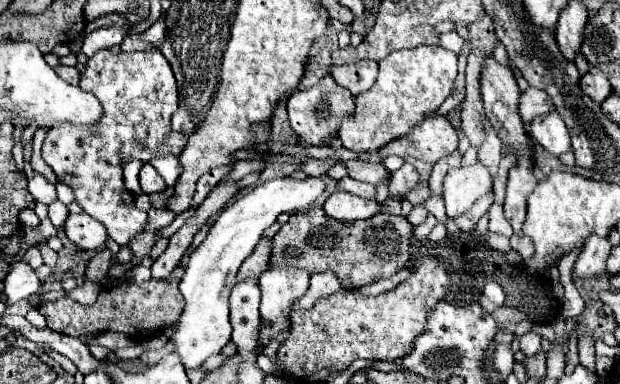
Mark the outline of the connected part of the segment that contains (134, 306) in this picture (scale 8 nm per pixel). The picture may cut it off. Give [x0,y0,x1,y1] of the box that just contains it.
[37,256,187,340]

